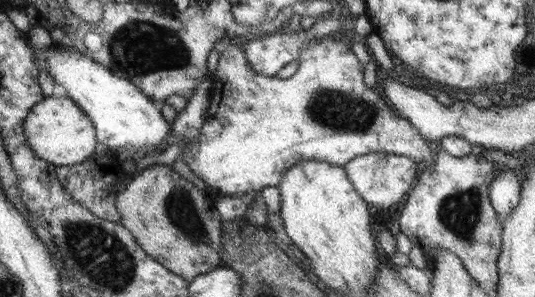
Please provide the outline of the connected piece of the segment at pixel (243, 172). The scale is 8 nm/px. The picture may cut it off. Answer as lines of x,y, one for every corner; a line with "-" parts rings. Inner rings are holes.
336,36
323,37
322,39
315,38
309,40
299,52
299,67
298,70
290,76
283,79
276,77
265,77
258,74
246,60
246,55
243,49
245,41
233,41
232,44
220,53
217,68
212,78
211,93
209,98
209,106
206,110
204,124
201,128
200,136
195,138
195,142
185,147
183,150
183,160
190,166
192,172
202,178
205,184
212,188
215,192
222,195
238,196
252,191
260,191
265,186
278,187
282,177
291,169
291,166
303,160
318,160
333,164
334,166
343,167
347,162
350,162
357,156
364,156
371,152
380,152
386,154
394,154
396,156
407,156
412,160
426,162
430,165
435,162
437,147
424,140
421,132
409,121
401,116
387,104
380,92
370,90
364,83
364,68
360,64
358,57
353,53
353,50
347,42
343,42

